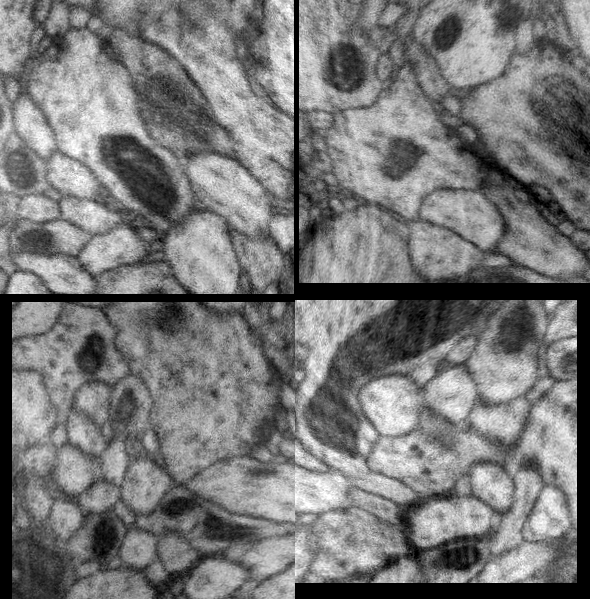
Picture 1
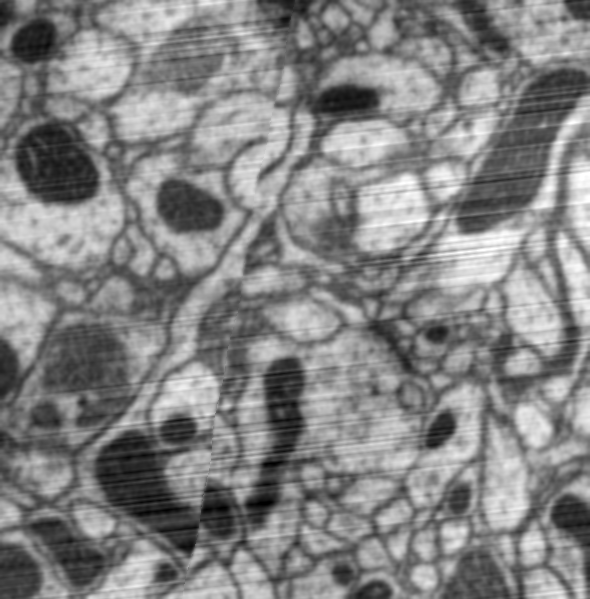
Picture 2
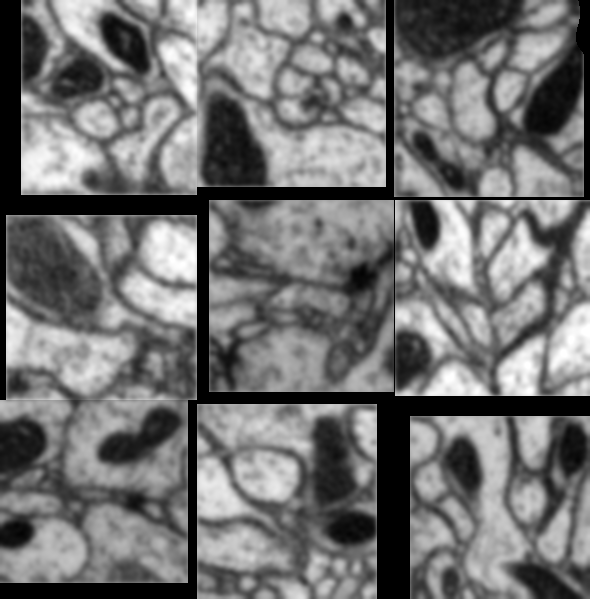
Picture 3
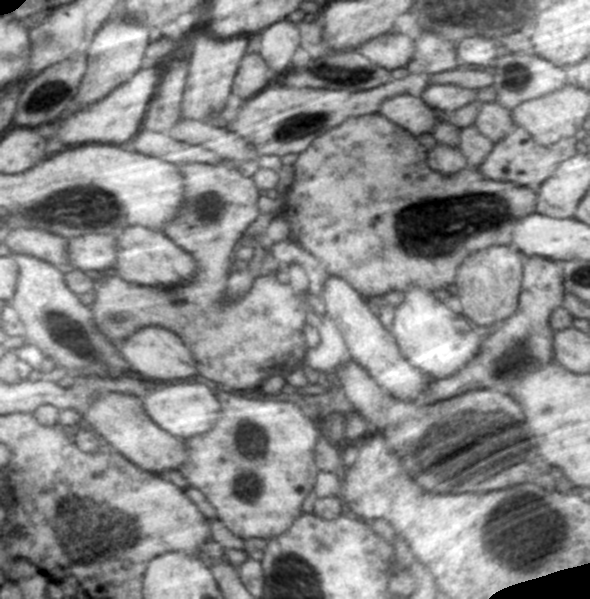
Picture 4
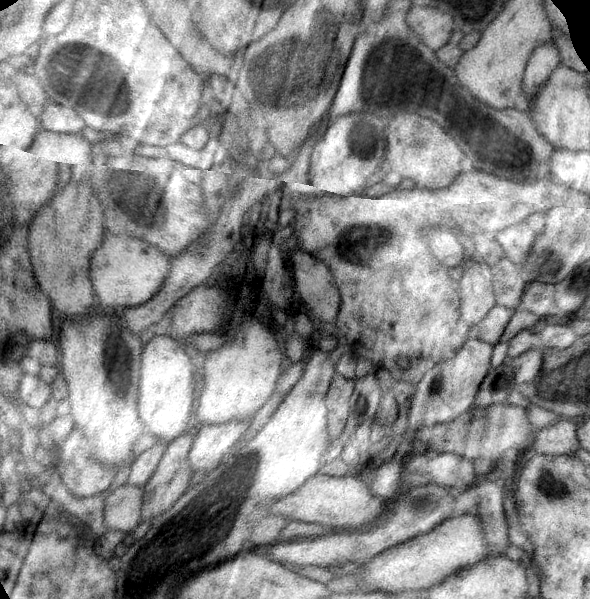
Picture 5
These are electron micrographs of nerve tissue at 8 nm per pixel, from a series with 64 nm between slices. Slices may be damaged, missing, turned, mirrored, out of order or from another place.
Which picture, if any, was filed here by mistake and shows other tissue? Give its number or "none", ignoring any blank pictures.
none

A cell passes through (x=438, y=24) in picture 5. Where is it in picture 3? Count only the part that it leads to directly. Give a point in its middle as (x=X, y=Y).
(x=97, y=119)

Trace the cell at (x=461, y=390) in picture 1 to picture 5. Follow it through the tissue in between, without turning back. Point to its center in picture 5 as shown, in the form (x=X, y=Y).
(x=211, y=444)

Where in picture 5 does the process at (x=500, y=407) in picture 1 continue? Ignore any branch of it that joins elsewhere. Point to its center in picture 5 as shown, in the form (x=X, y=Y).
(x=167, y=484)

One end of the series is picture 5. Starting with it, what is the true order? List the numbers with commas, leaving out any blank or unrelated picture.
5, 2, 4, 3, 1

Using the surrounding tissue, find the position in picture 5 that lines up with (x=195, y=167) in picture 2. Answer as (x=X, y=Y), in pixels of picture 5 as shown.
(x=92, y=208)

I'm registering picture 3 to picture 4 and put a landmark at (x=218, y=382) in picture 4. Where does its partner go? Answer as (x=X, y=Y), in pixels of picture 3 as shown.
(x=217, y=444)

